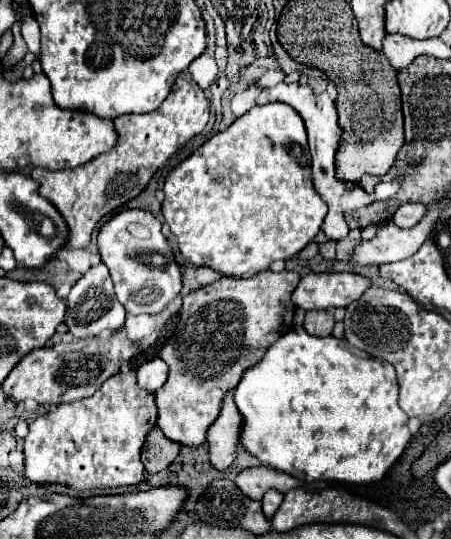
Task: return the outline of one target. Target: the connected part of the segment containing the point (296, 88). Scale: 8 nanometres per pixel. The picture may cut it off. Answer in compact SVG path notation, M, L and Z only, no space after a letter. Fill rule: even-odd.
M278 83L270 89L262 89L260 97L256 99L256 103L272 103L272 101L282 101L288 103L290 107L294 107L300 117L306 123L306 131L308 131L308 145L310 145L310 155L312 155L312 179L314 179L314 187L320 193L320 197L326 201L328 205L328 215L324 219L322 231L334 239L340 241L344 235L348 235L348 223L344 219L344 211L350 209L360 209L366 207L368 201L372 201L372 197L368 193L364 193L358 183L352 181L342 181L336 177L334 171L334 155L338 151L340 145L340 135L342 135L342 127L338 125L338 111L336 111L336 99L332 99L330 95L322 93L316 95L312 91L312 87L308 85L300 85L300 83Z

